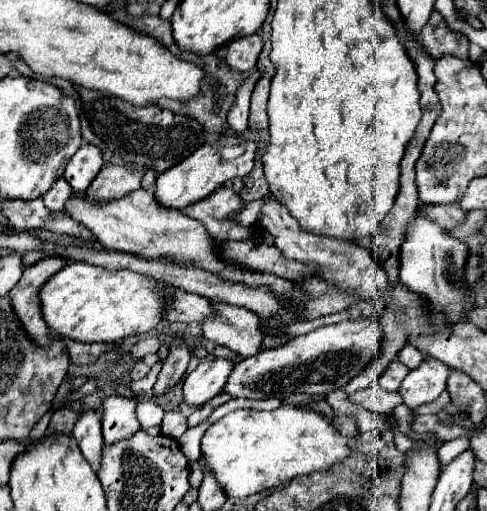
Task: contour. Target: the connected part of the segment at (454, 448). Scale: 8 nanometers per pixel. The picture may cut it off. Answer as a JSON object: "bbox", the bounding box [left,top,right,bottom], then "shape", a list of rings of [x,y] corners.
{"bbox":[437,436,469,470],"shape":[[[465,436],[441,444],[441,446],[437,448],[437,456],[439,456],[439,462],[441,462],[441,470],[443,470],[453,458],[457,458],[461,452],[465,452],[467,448],[469,448],[469,440],[467,440]]]}

